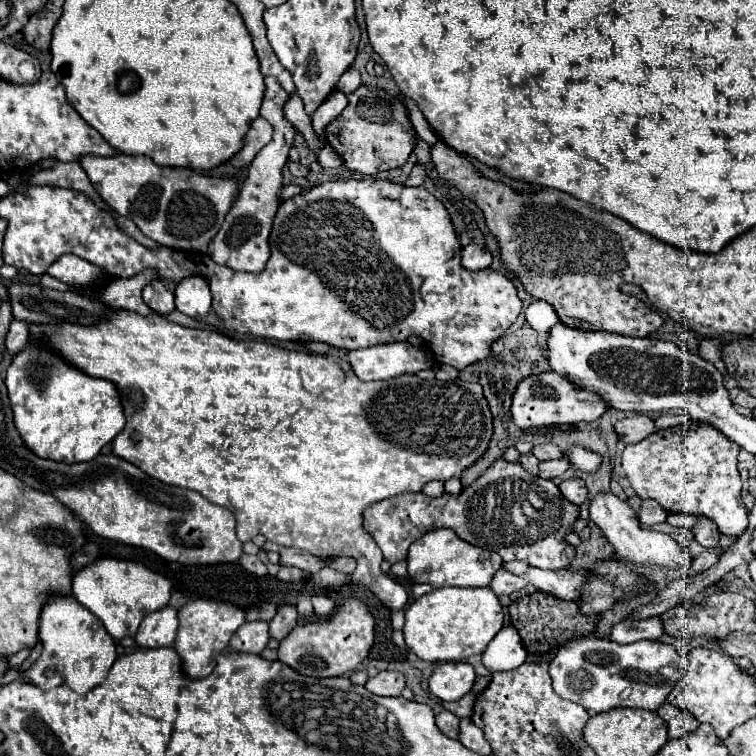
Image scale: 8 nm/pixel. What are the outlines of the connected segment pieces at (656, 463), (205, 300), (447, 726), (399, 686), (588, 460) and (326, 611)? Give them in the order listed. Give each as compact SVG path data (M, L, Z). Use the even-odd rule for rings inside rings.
M687 421L679 427L655 431L641 443L627 445L623 451L623 469L639 499L655 499L667 513L687 513L709 517L723 535L739 537L747 529L747 509L741 501L741 477L737 471L739 445L729 441L719 429L701 421Z
M189 277L175 285L175 305L181 313L203 319L211 309L211 291L209 283L203 277Z
M441 711L439 715L435 715L435 723L447 737L453 737L453 739L459 737L459 719L453 713Z
M390 670L380 671L365 683L365 689L369 693L387 695L387 697L401 695L403 687L405 687L405 676L400 672Z
M571 445L569 451L563 453L563 457L573 465L577 467L581 473L597 473L597 469L601 467L601 461L603 457L581 447L581 445Z
M317 595L317 597L313 597L313 609L315 609L317 617L325 619L335 611L335 601L327 595Z

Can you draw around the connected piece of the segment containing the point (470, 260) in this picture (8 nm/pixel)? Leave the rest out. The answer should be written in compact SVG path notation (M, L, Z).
M467 245L463 247L463 259L461 259L465 269L477 271L477 269L485 269L493 263L493 255L489 253L489 249L485 245Z

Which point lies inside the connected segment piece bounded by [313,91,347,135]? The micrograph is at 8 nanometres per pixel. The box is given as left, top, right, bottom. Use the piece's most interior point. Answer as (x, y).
(337, 102)

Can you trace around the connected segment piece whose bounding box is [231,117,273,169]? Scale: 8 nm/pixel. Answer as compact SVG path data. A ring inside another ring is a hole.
M257 117L245 135L245 147L231 159L231 165L239 169L249 167L251 159L271 141L271 135L273 135L271 123L263 117Z

